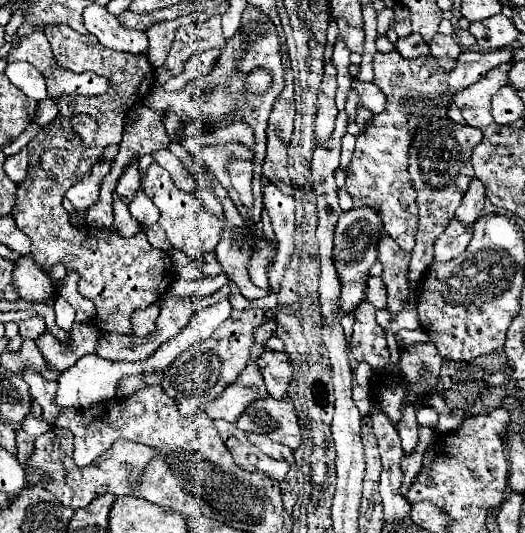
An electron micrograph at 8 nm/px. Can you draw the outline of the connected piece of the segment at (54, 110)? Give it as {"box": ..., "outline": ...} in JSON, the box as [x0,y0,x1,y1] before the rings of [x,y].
{"box":[36,100,58,128],"outline":[[[42,100],[40,102],[40,106],[38,106],[38,114],[36,114],[36,124],[40,126],[40,128],[44,128],[46,124],[50,124],[54,118],[58,116],[58,104],[56,104],[56,100]]]}

